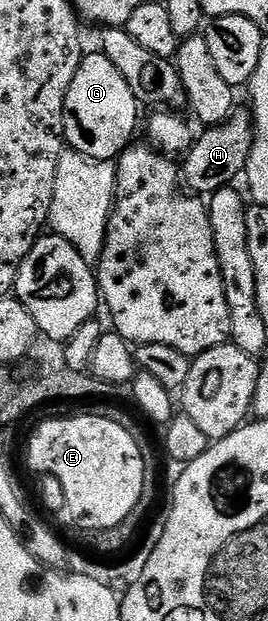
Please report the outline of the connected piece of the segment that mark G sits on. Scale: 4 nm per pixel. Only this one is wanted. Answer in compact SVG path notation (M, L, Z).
M100 52L87 53L76 76L72 76L72 84L64 100L65 145L84 156L114 162L135 141L138 109L138 98L132 88L128 88L128 80L120 76L116 64Z

